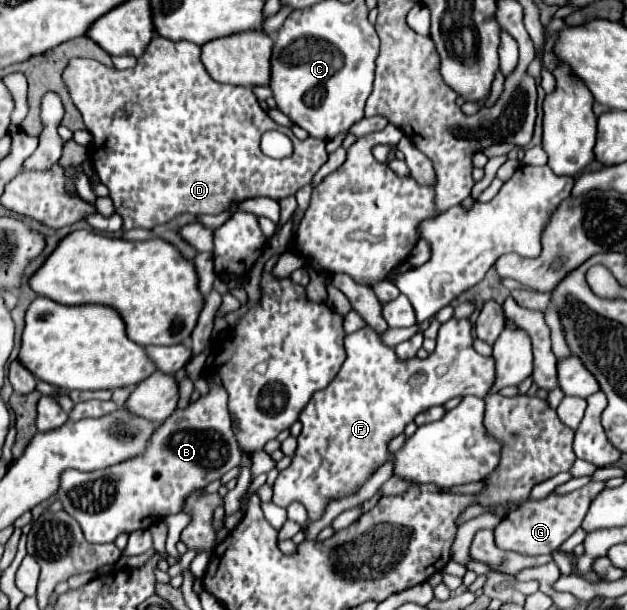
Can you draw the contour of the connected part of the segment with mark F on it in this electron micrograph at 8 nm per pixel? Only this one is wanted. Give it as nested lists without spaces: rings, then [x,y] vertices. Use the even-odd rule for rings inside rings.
[[[450,318],[446,324],[440,326],[438,332],[438,346],[434,354],[428,358],[410,358],[410,360],[398,360],[394,356],[394,350],[384,346],[378,338],[378,334],[366,326],[354,334],[348,334],[344,340],[346,346],[346,360],[336,374],[336,378],[324,388],[318,390],[308,406],[300,414],[302,432],[298,436],[298,448],[292,458],[292,464],[282,470],[274,482],[274,496],[272,502],[280,508],[288,508],[290,502],[298,500],[306,506],[308,518],[318,520],[324,514],[324,508],[330,500],[342,498],[344,494],[352,494],[372,472],[388,460],[388,442],[402,434],[406,424],[414,420],[418,412],[428,410],[430,406],[440,406],[456,396],[468,396],[474,394],[478,398],[484,398],[490,388],[496,382],[496,366],[494,358],[480,356],[472,348],[472,324],[462,318]]]

